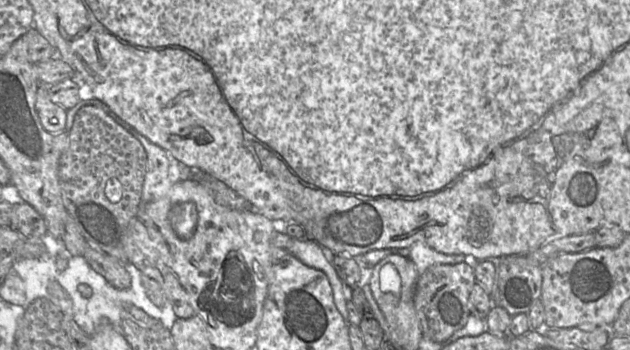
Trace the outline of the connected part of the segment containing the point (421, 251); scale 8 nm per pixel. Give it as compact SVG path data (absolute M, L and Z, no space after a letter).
M415 242L409 247L395 248L396 254L410 258L418 274L424 273L430 266L437 264L457 264L466 260L465 255L438 252L424 242Z

